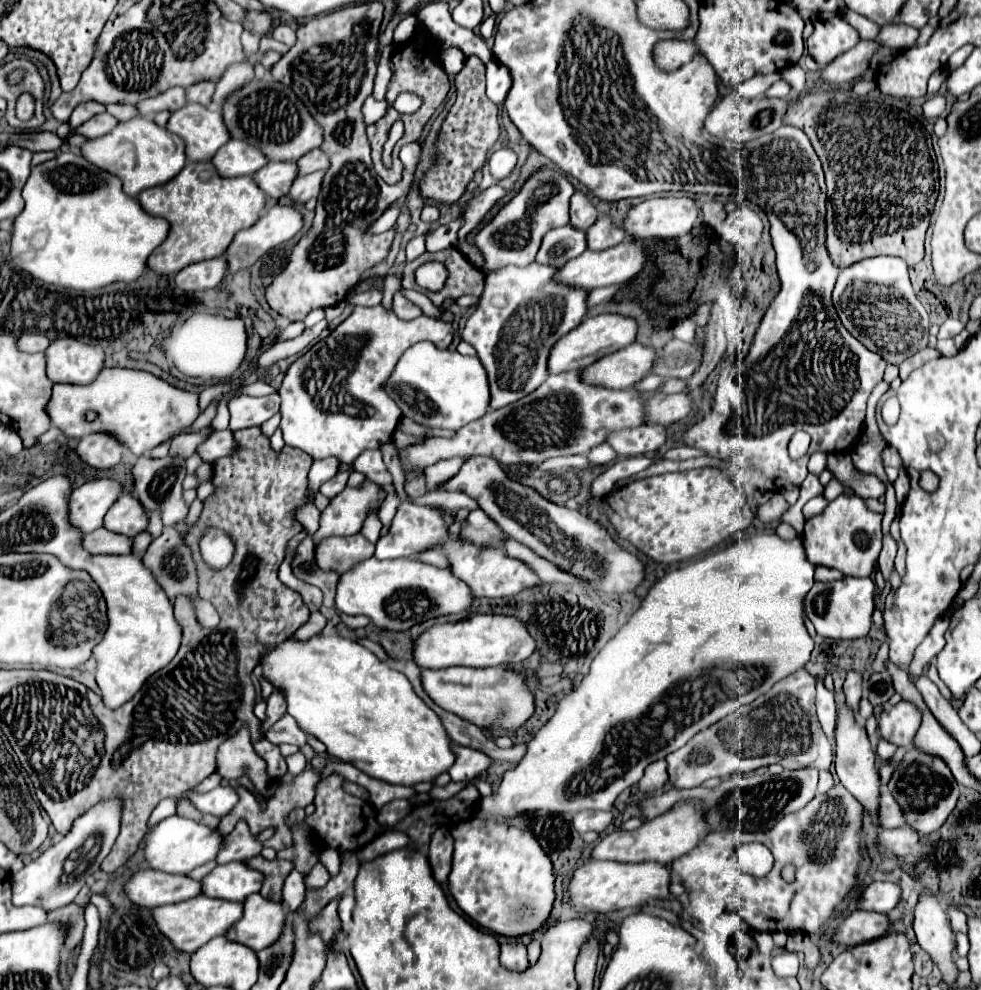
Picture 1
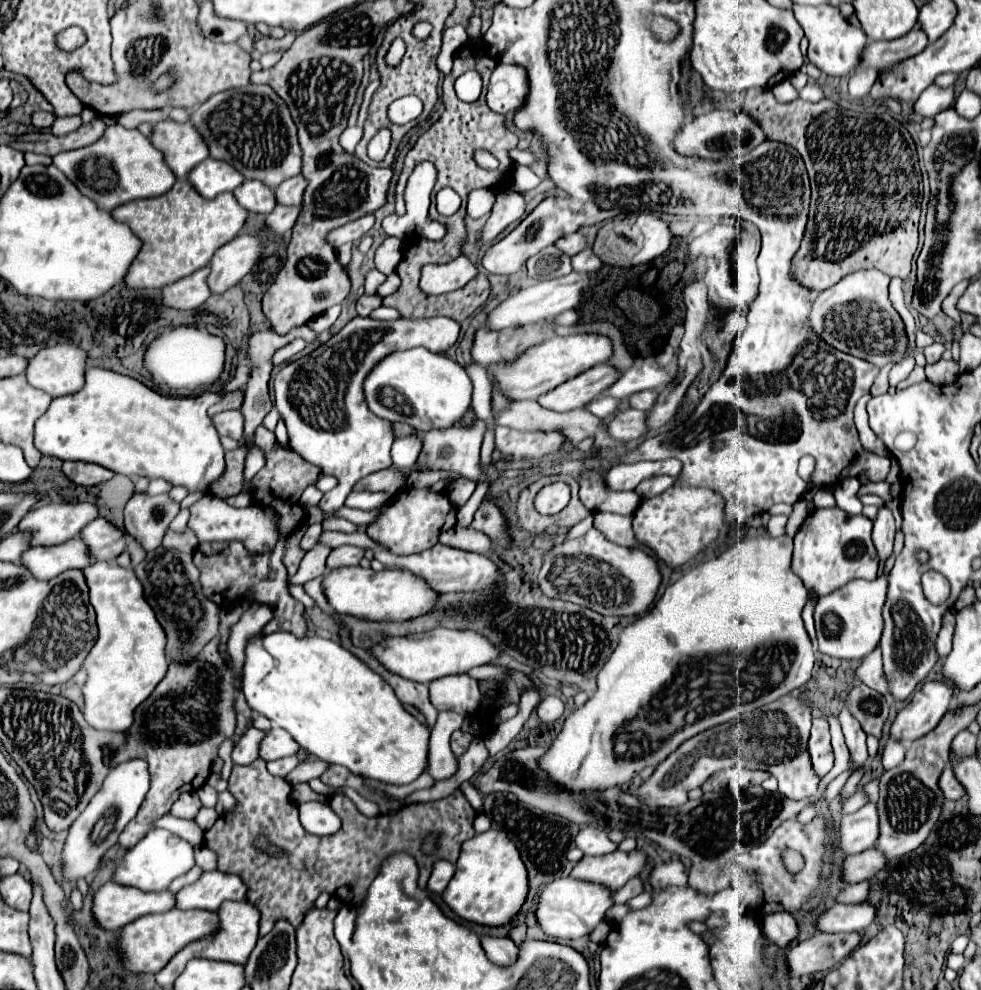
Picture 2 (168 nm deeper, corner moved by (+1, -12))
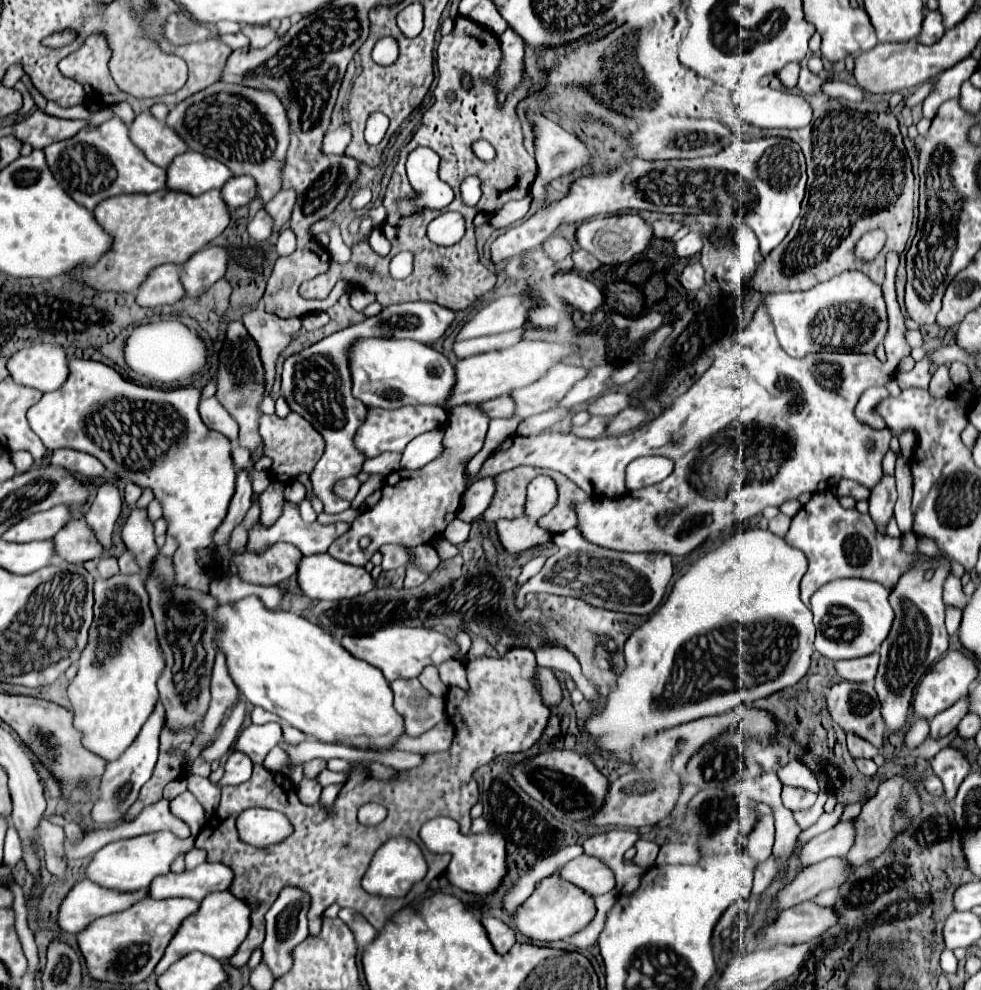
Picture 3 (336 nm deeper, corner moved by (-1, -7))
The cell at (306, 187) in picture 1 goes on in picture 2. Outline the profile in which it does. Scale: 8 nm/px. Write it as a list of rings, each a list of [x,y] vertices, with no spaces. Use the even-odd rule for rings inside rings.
[[[276,206],[268,216],[266,216],[266,226],[276,234],[282,236],[286,230],[290,230],[294,226],[294,220],[298,218],[300,208],[282,208]]]

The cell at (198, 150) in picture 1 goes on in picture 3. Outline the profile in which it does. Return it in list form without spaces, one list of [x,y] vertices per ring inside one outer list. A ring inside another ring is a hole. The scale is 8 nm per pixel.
[[[152,113],[136,115],[134,123],[130,125],[130,137],[154,165],[164,169],[176,155],[188,151],[188,145],[176,135],[176,131],[152,117]]]

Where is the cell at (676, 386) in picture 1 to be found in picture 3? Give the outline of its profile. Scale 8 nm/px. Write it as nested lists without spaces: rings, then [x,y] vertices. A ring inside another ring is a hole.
[[[612,391],[612,393],[604,393],[602,397],[594,399],[594,403],[590,405],[590,413],[592,415],[616,415],[622,409],[626,409],[630,405],[630,395],[620,393],[620,391]]]

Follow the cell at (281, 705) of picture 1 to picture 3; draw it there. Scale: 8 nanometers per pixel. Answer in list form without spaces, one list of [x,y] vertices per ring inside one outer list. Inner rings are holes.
[[[232,751],[224,769],[226,773],[218,785],[240,785],[252,775],[252,761],[242,751]]]

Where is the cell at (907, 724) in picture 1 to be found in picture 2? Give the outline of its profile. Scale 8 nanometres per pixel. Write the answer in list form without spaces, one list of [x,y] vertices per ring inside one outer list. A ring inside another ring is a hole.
[[[944,678],[924,682],[922,688],[918,688],[912,694],[912,700],[906,704],[906,708],[898,712],[890,728],[892,738],[910,744],[922,734],[928,734],[950,710],[952,698],[954,698],[952,682],[946,682]]]

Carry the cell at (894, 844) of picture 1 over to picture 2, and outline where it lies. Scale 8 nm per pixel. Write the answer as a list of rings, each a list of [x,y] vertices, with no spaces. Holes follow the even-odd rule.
[[[874,848],[860,852],[858,856],[846,856],[842,862],[842,882],[858,884],[858,882],[870,880],[870,876],[874,876],[874,872],[884,868],[886,862],[888,860]]]

